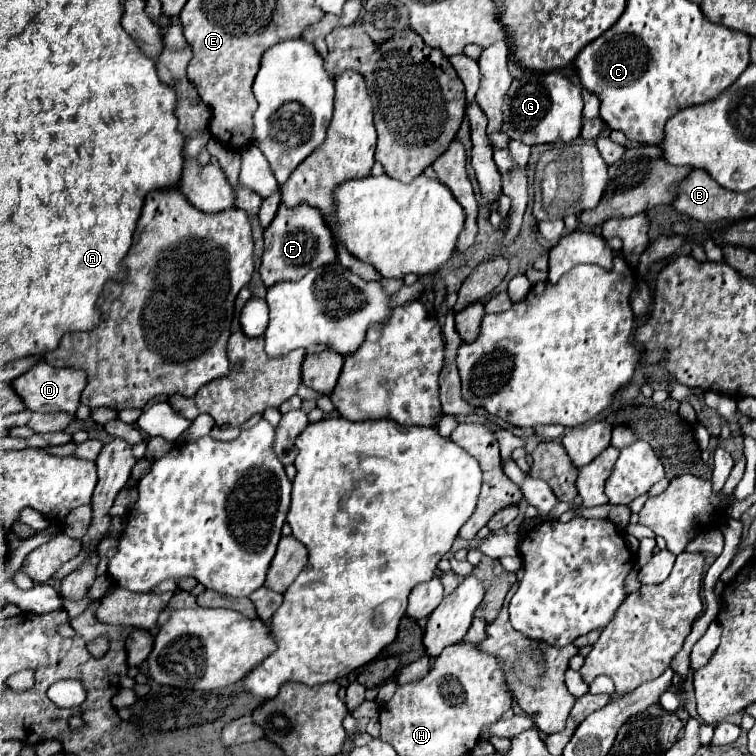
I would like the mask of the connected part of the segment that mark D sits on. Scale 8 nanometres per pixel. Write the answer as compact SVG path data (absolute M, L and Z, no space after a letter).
M39 359L33 369L25 371L21 377L17 377L13 383L13 389L19 393L23 399L25 407L29 411L39 411L39 413L53 413L53 411L67 411L75 413L79 407L79 395L87 385L87 373L71 367L51 367L45 363L45 359Z

